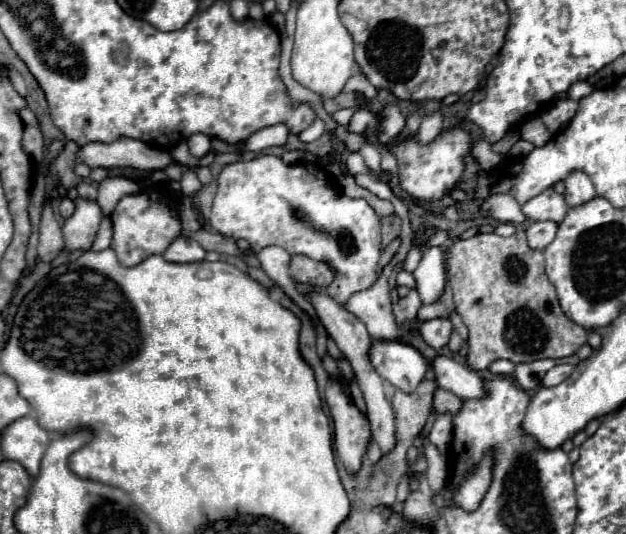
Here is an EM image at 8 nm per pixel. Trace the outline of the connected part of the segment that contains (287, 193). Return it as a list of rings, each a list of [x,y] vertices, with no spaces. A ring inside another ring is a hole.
[[[265,155],[265,157],[259,157],[259,159],[253,159],[253,161],[239,161],[239,163],[233,163],[233,165],[227,165],[221,175],[217,177],[217,195],[215,195],[215,201],[213,201],[213,209],[211,209],[211,217],[209,217],[209,223],[215,231],[219,231],[221,235],[225,237],[233,237],[233,239],[247,239],[253,253],[259,253],[263,247],[267,245],[279,245],[283,249],[287,249],[291,255],[307,255],[315,261],[323,261],[327,263],[333,271],[335,271],[335,281],[331,281],[331,285],[325,289],[329,297],[333,297],[339,305],[345,305],[347,299],[357,293],[357,291],[363,291],[363,289],[369,289],[377,279],[379,279],[379,253],[381,253],[381,233],[379,233],[379,215],[375,213],[375,209],[365,201],[365,199],[353,199],[353,197],[345,197],[339,189],[335,189],[329,181],[327,181],[327,175],[317,167],[317,165],[311,165],[311,163],[297,163],[297,165],[285,165],[279,157],[273,157],[273,155]]]

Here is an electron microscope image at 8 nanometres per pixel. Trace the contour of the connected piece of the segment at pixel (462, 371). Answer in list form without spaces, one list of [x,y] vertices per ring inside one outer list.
[[[437,355],[431,361],[431,367],[437,377],[437,385],[455,393],[459,399],[477,399],[485,395],[481,375],[467,365],[455,361],[453,357]]]

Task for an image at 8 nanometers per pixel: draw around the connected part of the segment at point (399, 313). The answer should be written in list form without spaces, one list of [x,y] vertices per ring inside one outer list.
[[[409,291],[407,297],[399,299],[397,305],[393,305],[393,313],[397,323],[405,323],[405,321],[415,321],[417,319],[417,311],[421,307],[421,299],[417,295],[417,291]]]

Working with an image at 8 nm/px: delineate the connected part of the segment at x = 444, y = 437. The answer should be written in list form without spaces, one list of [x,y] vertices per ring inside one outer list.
[[[441,413],[437,415],[431,431],[429,431],[429,441],[441,451],[445,453],[447,451],[447,445],[451,441],[451,435],[453,435],[453,423],[451,423],[453,415],[451,413]]]

